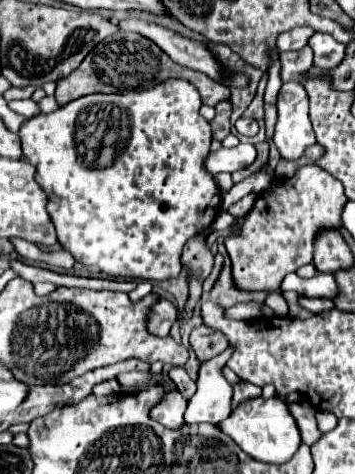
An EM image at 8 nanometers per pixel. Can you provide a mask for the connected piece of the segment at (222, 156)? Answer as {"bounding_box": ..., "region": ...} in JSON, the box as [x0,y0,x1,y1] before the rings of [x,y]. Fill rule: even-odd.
{"bounding_box":[206,143,256,173],"region":[[[240,143],[234,149],[220,149],[216,153],[208,155],[206,161],[206,169],[210,169],[210,173],[234,173],[238,169],[246,169],[256,161],[256,147],[252,143]]]}

